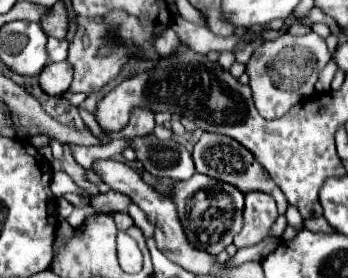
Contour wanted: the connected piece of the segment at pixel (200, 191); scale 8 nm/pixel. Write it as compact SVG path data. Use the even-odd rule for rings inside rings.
M194 173L192 179L178 181L174 185L172 201L178 209L178 217L188 241L198 249L208 251L210 255L222 253L232 243L232 239L240 233L244 193L240 193L240 189L228 183L220 183L218 179L212 179L208 175Z

